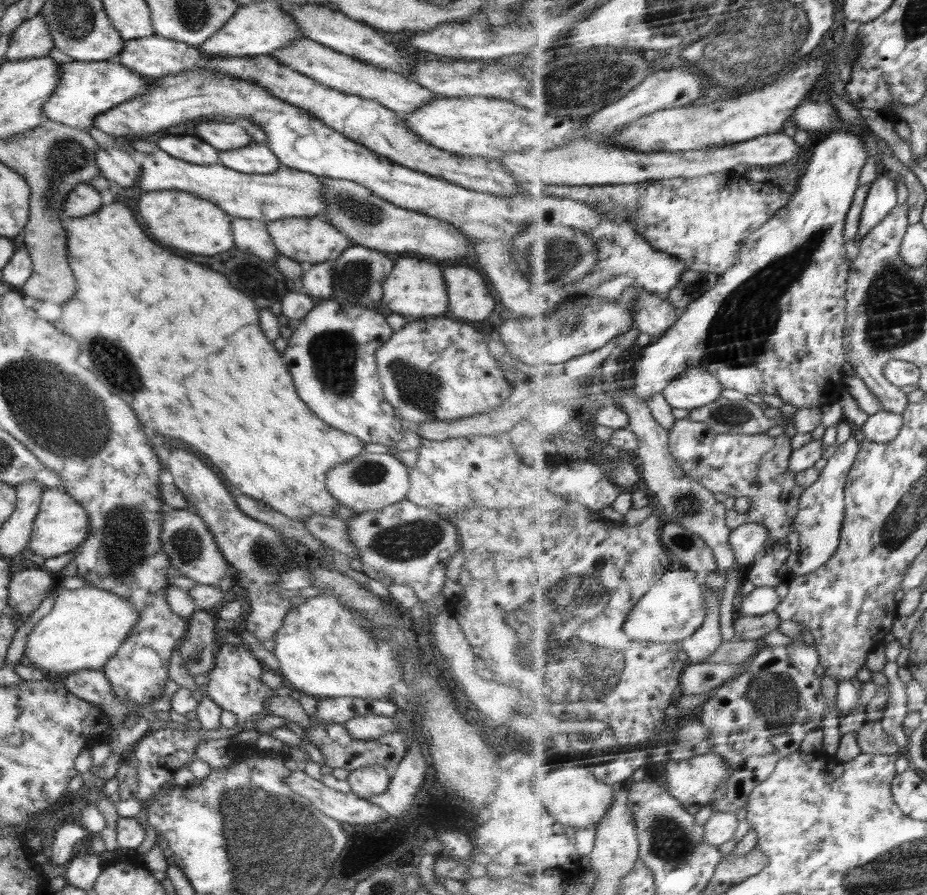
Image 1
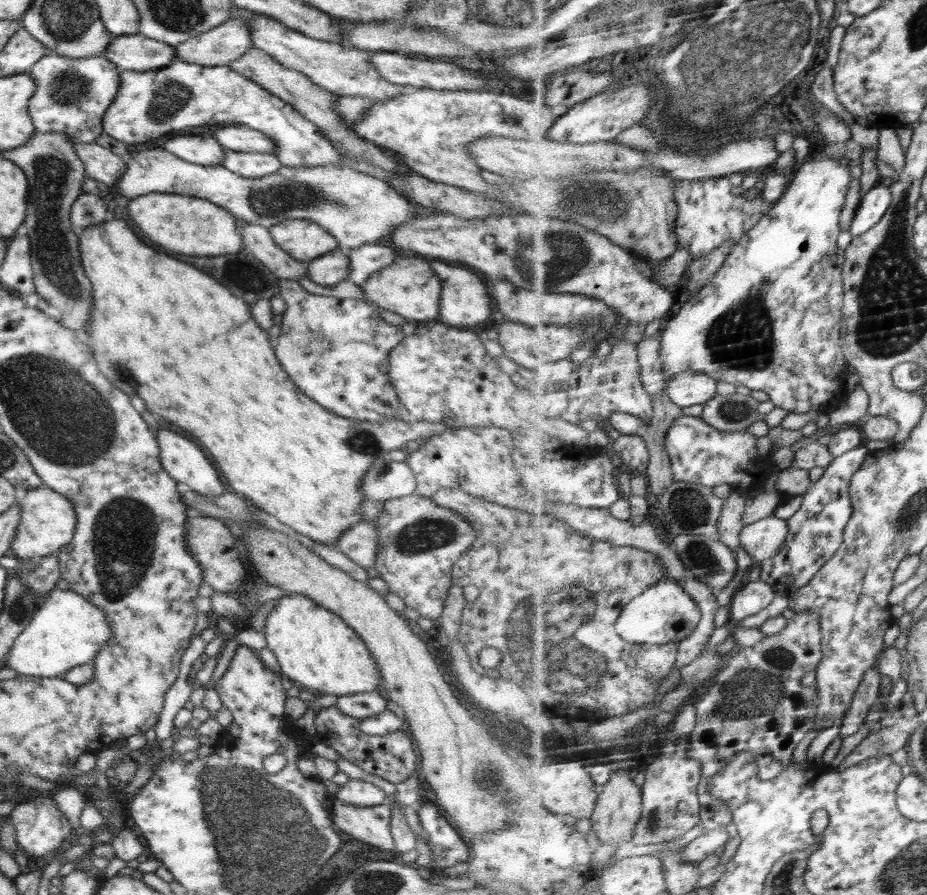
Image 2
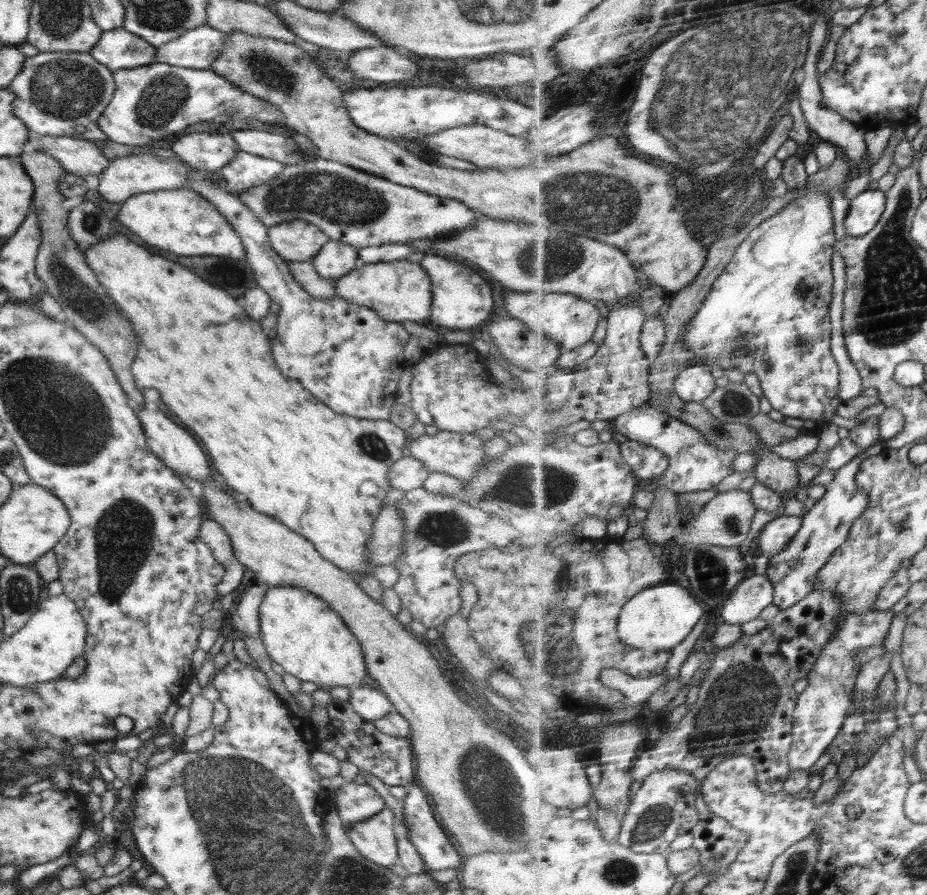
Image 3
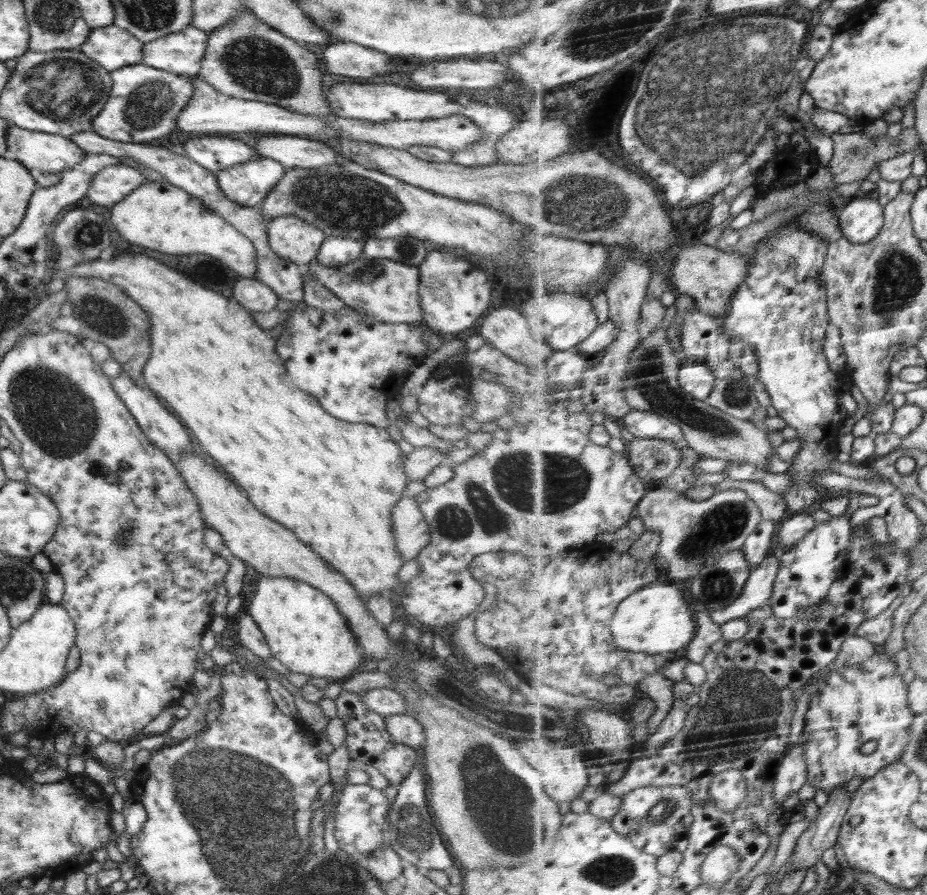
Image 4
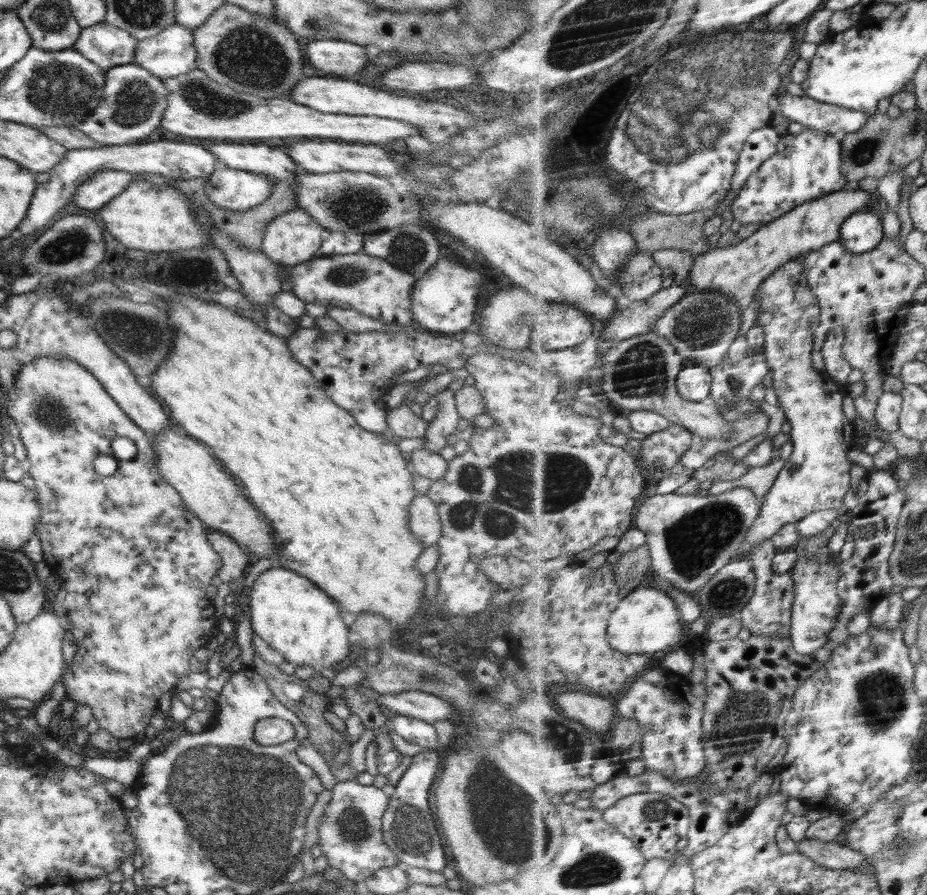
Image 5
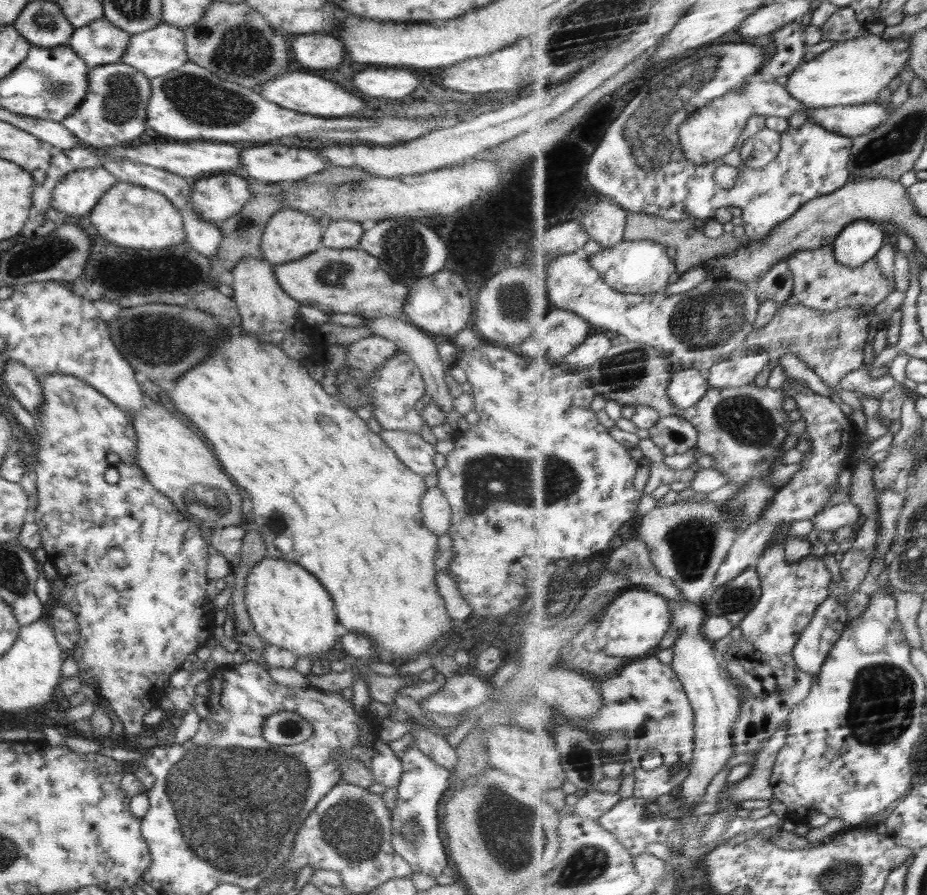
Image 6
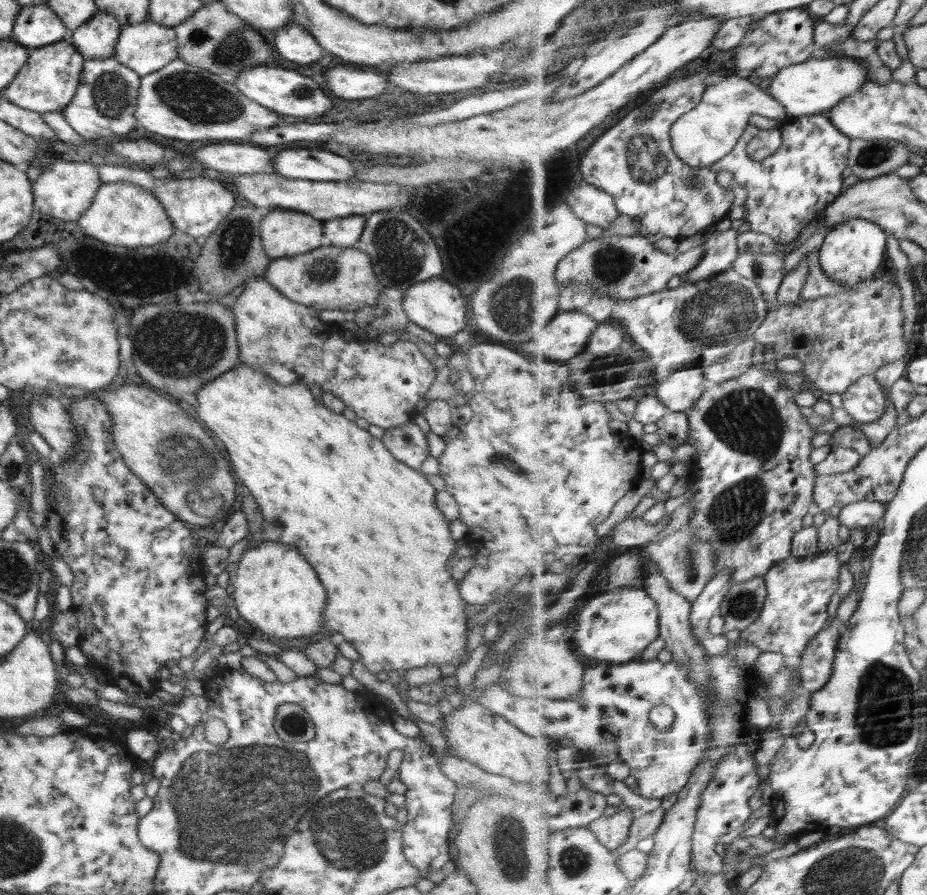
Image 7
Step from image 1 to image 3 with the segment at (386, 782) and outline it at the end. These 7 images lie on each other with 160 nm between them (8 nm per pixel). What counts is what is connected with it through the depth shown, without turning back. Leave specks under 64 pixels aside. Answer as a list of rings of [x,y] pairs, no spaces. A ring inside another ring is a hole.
[[[346,782],[331,793],[335,795],[335,808],[343,820],[344,828],[370,818],[386,807],[384,799],[366,783]]]

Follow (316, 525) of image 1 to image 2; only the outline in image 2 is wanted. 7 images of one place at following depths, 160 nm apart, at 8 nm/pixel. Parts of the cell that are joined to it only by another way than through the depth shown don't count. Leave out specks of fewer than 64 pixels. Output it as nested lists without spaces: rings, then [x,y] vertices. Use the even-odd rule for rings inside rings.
[[[376,520],[363,521],[344,530],[342,536],[335,542],[335,546],[356,564],[368,569],[374,566],[379,538]]]

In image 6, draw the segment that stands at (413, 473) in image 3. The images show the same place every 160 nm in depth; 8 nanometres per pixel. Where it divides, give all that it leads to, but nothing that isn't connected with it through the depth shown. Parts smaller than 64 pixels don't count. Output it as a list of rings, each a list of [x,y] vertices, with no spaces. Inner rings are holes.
[[[376,317],[368,320],[366,328],[371,330],[371,333],[376,336],[383,336],[395,342],[399,350],[406,350],[408,356],[415,362],[415,365],[420,369],[424,384],[425,392],[432,396],[432,403],[435,404],[445,414],[453,410],[453,398],[449,393],[448,386],[444,382],[444,374],[448,372],[449,366],[444,364],[438,355],[435,342],[428,337],[425,331],[419,329],[416,325],[403,319],[396,317]]]

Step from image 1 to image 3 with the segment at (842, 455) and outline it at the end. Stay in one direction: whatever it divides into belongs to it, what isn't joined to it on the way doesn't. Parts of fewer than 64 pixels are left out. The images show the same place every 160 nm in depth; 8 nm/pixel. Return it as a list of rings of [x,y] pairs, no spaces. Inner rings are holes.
[[[880,445],[870,447],[859,454],[858,458],[854,458],[848,466],[836,472],[835,479],[827,487],[825,496],[803,516],[804,526],[796,539],[788,545],[786,550],[771,558],[766,575],[775,584],[774,604],[780,610],[796,606],[817,590],[816,581],[820,571],[828,564],[838,548],[848,542],[854,524],[872,504],[872,497],[860,489],[857,477],[862,469],[862,462],[870,457],[878,456],[881,448]]]

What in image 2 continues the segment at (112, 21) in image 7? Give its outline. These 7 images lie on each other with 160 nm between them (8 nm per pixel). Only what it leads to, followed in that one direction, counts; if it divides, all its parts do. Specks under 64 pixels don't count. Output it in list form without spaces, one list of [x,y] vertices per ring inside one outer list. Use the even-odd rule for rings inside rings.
[[[139,33],[112,37],[103,56],[118,69],[134,72],[158,70],[177,58],[174,47]]]

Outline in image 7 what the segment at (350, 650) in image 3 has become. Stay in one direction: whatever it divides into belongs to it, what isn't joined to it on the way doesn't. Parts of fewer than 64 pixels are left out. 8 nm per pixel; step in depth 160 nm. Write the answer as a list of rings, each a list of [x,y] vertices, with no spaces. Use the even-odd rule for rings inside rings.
[[[263,539],[243,551],[237,564],[236,584],[230,594],[239,615],[255,629],[278,640],[306,638],[322,632],[326,601],[324,586],[312,566],[290,546]]]

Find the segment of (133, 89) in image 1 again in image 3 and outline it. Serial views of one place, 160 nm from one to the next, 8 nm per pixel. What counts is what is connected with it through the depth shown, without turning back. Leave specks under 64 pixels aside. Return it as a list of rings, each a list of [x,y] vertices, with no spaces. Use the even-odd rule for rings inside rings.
[[[39,52],[25,59],[10,89],[15,94],[12,114],[24,122],[28,131],[91,142],[108,139],[97,121],[115,91],[113,72],[90,53]]]

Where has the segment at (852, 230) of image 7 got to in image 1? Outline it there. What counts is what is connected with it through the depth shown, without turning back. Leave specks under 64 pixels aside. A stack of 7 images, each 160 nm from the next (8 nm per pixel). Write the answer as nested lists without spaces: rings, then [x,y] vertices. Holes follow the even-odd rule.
[[[880,177],[872,183],[867,203],[861,220],[861,229],[855,242],[861,242],[874,230],[881,222],[884,222],[898,204],[897,182],[886,177]]]

